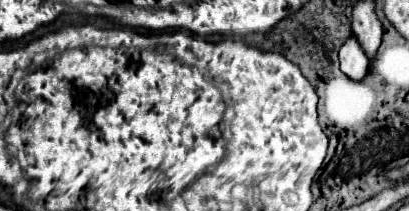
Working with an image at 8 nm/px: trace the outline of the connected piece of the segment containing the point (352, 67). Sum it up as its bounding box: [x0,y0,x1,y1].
[339,34,369,80]

